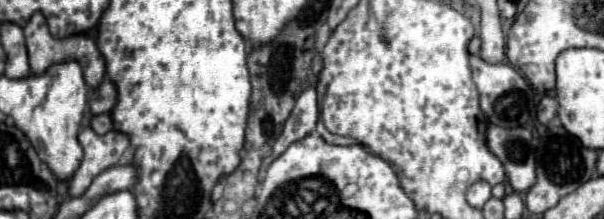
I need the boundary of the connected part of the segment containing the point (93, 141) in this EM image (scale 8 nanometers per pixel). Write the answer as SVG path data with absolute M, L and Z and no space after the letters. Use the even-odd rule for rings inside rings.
M90 126L80 132L78 140L84 148L84 158L74 178L70 180L72 196L82 196L86 188L92 184L92 180L106 168L114 166L124 154L124 150L130 146L128 134L114 130L108 132L106 136L98 136Z

